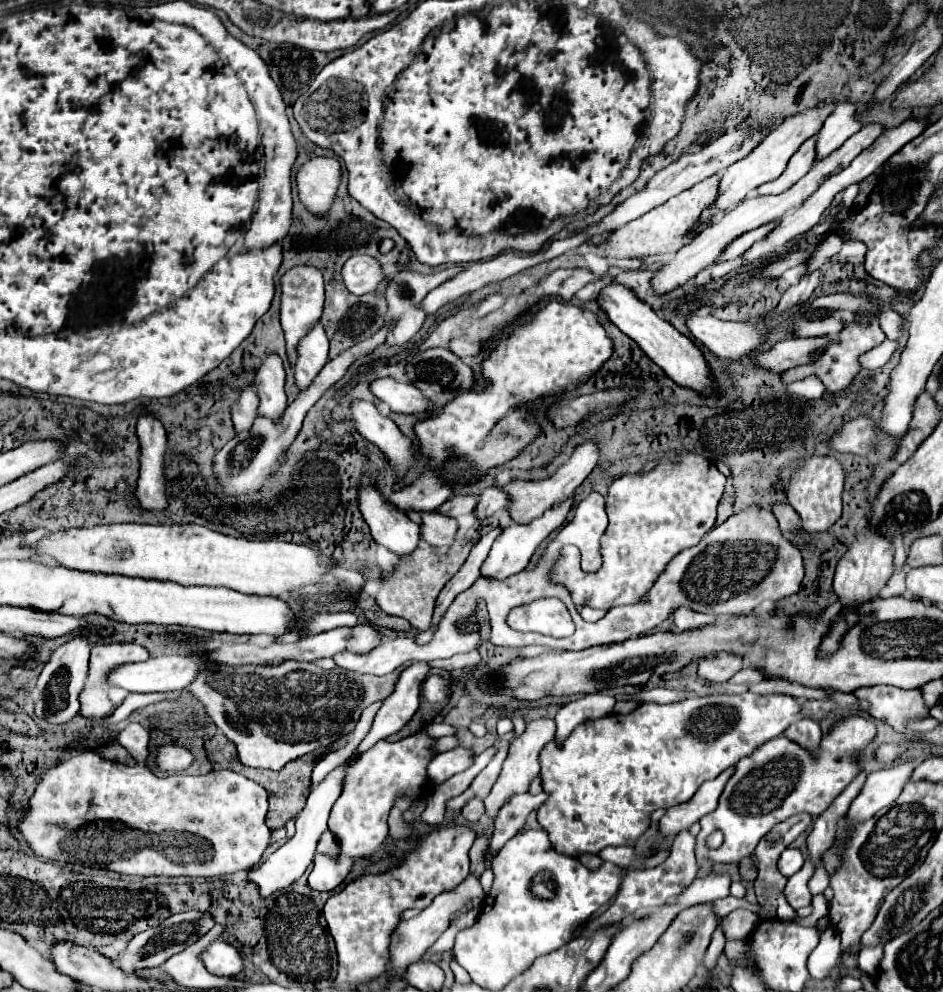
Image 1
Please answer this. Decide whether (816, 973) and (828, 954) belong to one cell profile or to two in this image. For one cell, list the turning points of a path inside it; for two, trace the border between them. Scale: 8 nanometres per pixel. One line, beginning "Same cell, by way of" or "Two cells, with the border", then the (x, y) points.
Same cell, by way of (819, 964)

